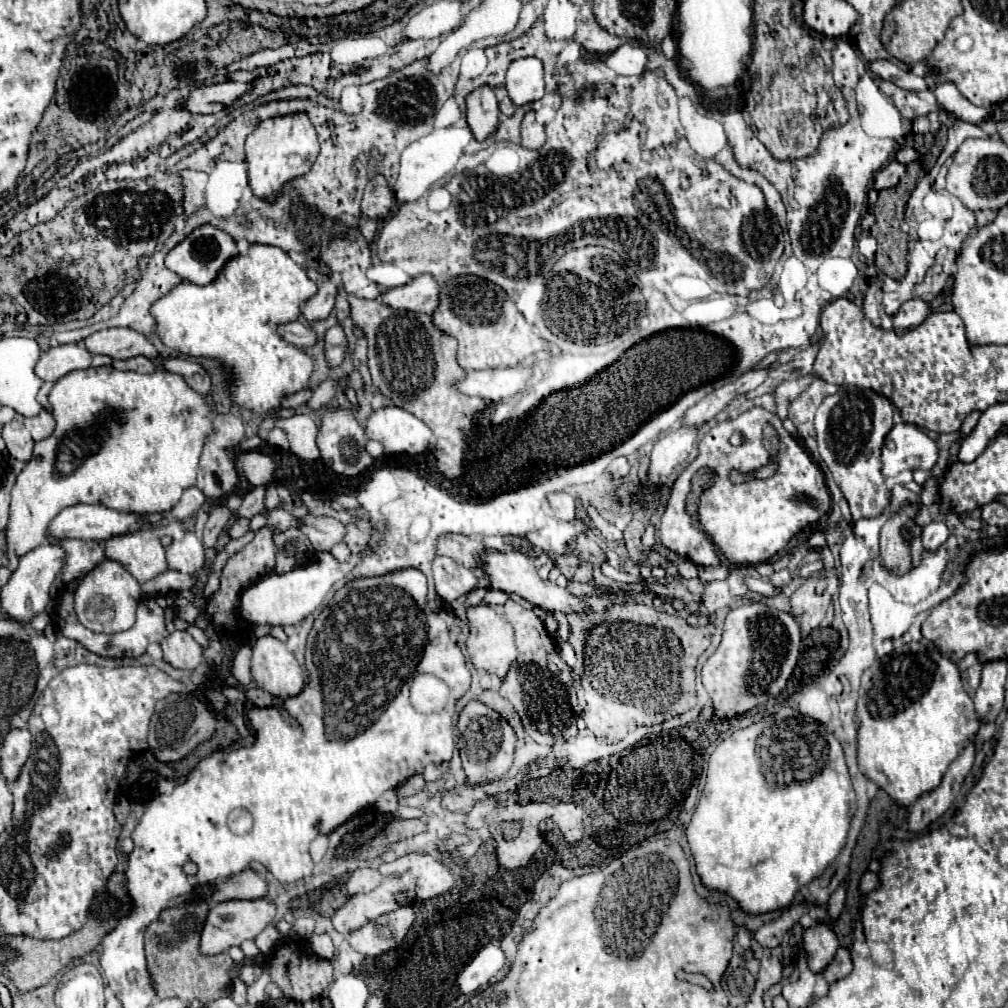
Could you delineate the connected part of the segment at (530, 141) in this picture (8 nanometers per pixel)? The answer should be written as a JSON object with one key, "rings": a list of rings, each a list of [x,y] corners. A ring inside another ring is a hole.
{"rings":[[[528,111],[522,119],[522,145],[528,149],[538,149],[544,145],[544,141],[546,141],[544,127],[536,123],[534,111]]]}

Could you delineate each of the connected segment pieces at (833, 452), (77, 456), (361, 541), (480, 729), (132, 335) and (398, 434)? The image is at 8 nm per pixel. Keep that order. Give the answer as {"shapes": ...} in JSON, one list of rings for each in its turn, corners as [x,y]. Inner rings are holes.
{"shapes":[[[[846,389],[830,395],[816,411],[814,427],[818,435],[818,451],[828,465],[836,485],[846,497],[852,521],[862,517],[876,517],[888,505],[888,487],[882,475],[882,441],[894,427],[894,403],[874,389]]],[[[112,365],[96,367],[96,369],[90,367],[90,369],[84,369],[84,371],[72,371],[72,373],[64,375],[62,379],[58,379],[54,383],[48,399],[50,399],[50,405],[52,405],[52,415],[56,419],[56,429],[48,439],[38,441],[34,445],[34,455],[26,463],[22,473],[18,475],[18,481],[12,489],[10,521],[6,525],[8,551],[14,551],[16,555],[24,555],[24,553],[32,551],[34,547],[42,545],[46,541],[48,523],[64,507],[72,507],[72,505],[80,505],[80,503],[86,503],[86,505],[96,503],[96,505],[106,505],[108,509],[118,509],[118,511],[124,511],[124,513],[162,513],[162,511],[170,511],[180,501],[184,489],[196,485],[198,457],[202,455],[202,445],[206,445],[206,437],[210,437],[210,433],[214,433],[214,417],[218,417],[218,409],[212,401],[202,397],[202,393],[190,389],[190,385],[186,385],[182,375],[168,373],[164,369],[156,369],[154,373],[134,373],[134,371],[116,371]]],[[[346,523],[346,537],[344,537],[344,543],[348,545],[348,549],[356,555],[356,553],[362,553],[366,547],[368,547],[368,535],[362,533],[354,523]]],[[[470,701],[460,713],[458,729],[460,729],[460,739],[464,741],[460,743],[462,765],[470,783],[492,781],[496,777],[502,777],[510,769],[514,747],[516,747],[516,733],[508,725],[508,721],[500,717],[494,709],[486,707],[480,701]]],[[[114,327],[92,333],[90,337],[84,339],[84,345],[90,353],[108,355],[112,359],[130,359],[136,355],[144,355],[150,359],[158,357],[154,345],[148,343],[144,335],[128,327]]],[[[396,405],[372,411],[366,423],[366,435],[368,439],[380,441],[386,453],[416,455],[432,443],[430,427]]]]}

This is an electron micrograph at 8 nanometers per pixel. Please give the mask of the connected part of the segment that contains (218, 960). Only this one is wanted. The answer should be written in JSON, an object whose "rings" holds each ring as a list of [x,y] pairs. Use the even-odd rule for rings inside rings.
{"rings":[[[206,901],[180,903],[160,913],[156,921],[148,925],[146,931],[146,957],[148,969],[156,983],[158,997],[184,997],[184,999],[200,999],[202,1003],[226,995],[230,987],[230,967],[234,965],[228,953],[218,955],[202,955],[200,953],[200,933],[206,923],[210,907]],[[158,937],[164,937],[164,945],[158,945]],[[202,961],[202,965],[198,965]]]}

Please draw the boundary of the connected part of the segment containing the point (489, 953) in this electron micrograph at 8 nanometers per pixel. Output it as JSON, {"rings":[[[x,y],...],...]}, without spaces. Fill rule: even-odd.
{"rings":[[[494,939],[490,945],[482,947],[482,951],[466,965],[466,969],[458,975],[458,987],[462,993],[472,995],[486,983],[490,983],[504,969],[504,953],[500,949],[500,941]]]}

